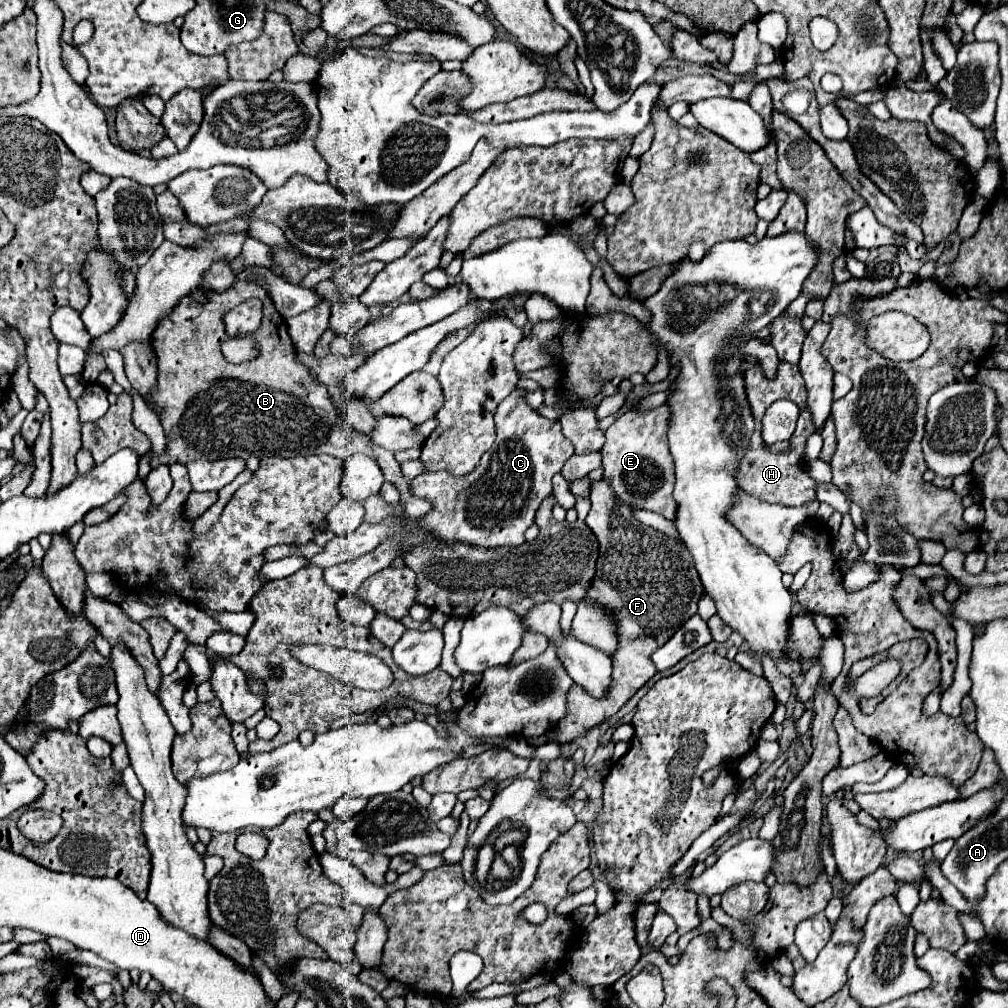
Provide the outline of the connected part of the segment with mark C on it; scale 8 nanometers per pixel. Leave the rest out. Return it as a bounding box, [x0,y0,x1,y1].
[412,390,574,548]

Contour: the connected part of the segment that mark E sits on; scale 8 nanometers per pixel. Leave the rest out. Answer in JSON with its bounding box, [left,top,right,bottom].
[602,404,676,522]

